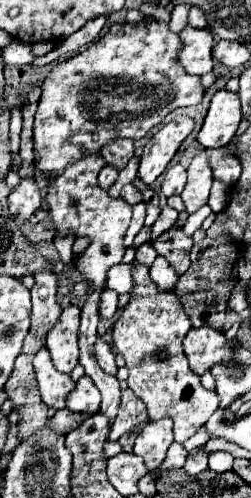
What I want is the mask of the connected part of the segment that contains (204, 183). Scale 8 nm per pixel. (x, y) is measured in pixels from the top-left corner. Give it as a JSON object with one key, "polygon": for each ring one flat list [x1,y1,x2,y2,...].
{"polygon":[[202,152,190,162,188,184,180,194,188,214,194,214,198,208,202,208,208,202,210,186,212,186,212,170,208,166,208,156]]}

